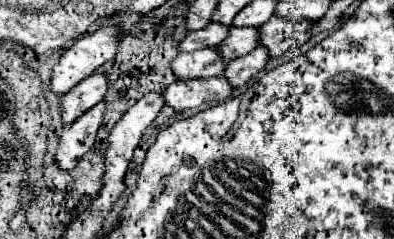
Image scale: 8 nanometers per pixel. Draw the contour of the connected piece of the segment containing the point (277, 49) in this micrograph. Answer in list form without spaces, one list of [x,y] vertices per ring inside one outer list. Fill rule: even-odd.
[[[271,17],[269,23],[263,23],[259,27],[259,45],[263,45],[269,51],[269,57],[279,57],[285,51],[289,51],[299,37],[301,43],[305,43],[311,37],[311,29],[315,23],[303,21],[303,23],[289,23],[283,17]]]

